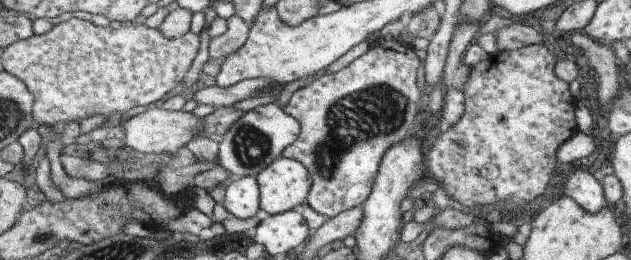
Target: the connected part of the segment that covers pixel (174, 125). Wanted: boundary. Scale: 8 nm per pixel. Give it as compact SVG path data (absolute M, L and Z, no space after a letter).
M157 105L121 122L125 135L123 142L124 145L143 154L166 152L169 157L172 157L173 151L185 146L201 131L201 119L194 117L190 112L165 111Z

